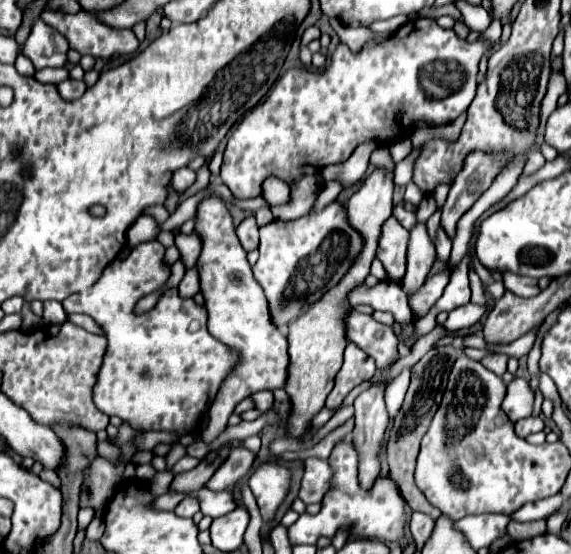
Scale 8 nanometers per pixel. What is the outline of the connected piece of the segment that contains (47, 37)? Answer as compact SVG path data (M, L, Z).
M41 19L35 21L29 39L25 41L25 45L21 47L23 55L27 55L35 69L43 69L43 67L63 67L67 63L67 51L69 51L69 43L67 39L63 39L63 35L49 27L47 23L43 23Z

